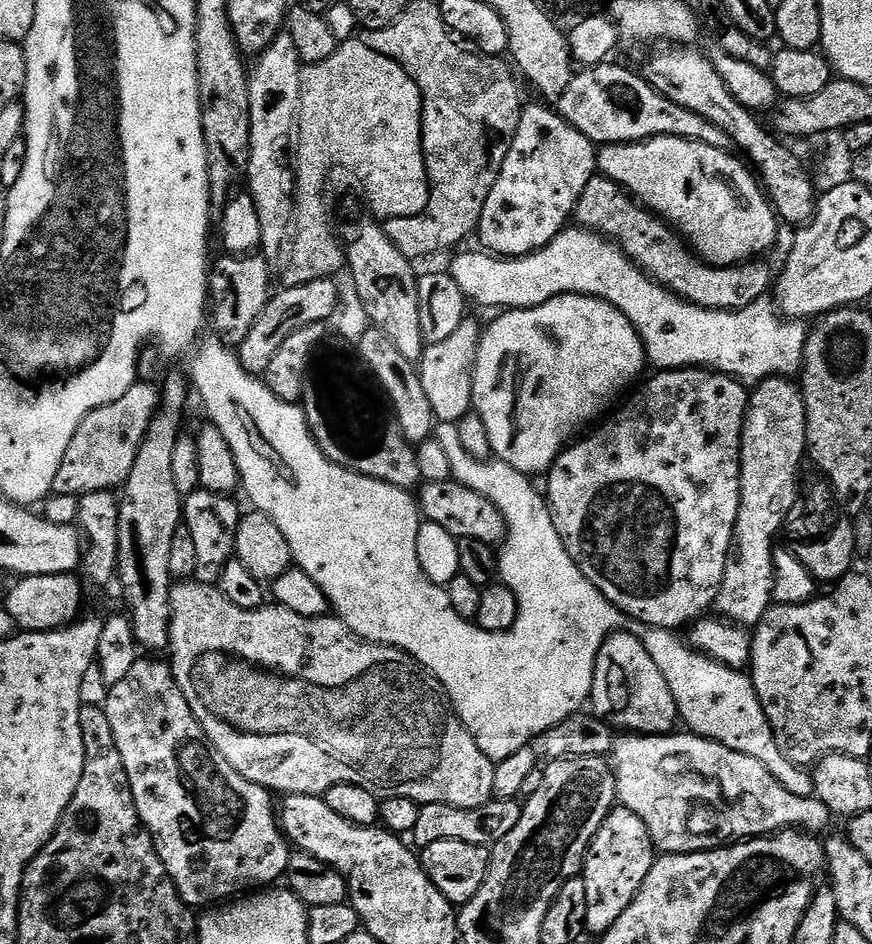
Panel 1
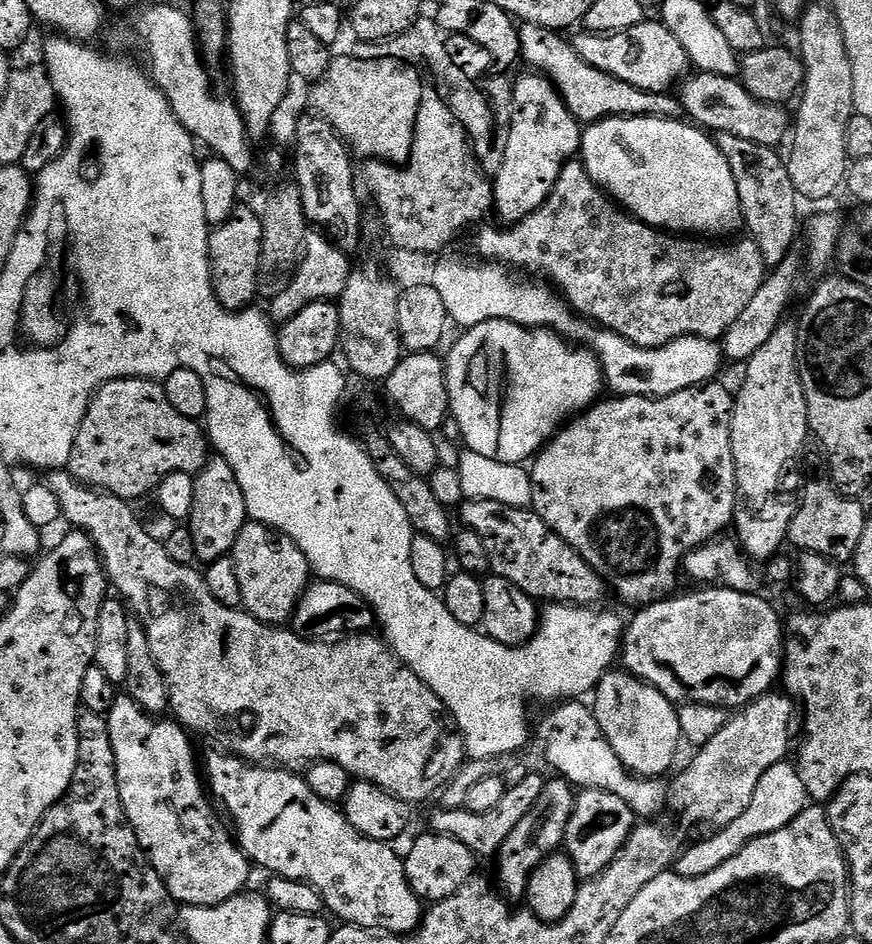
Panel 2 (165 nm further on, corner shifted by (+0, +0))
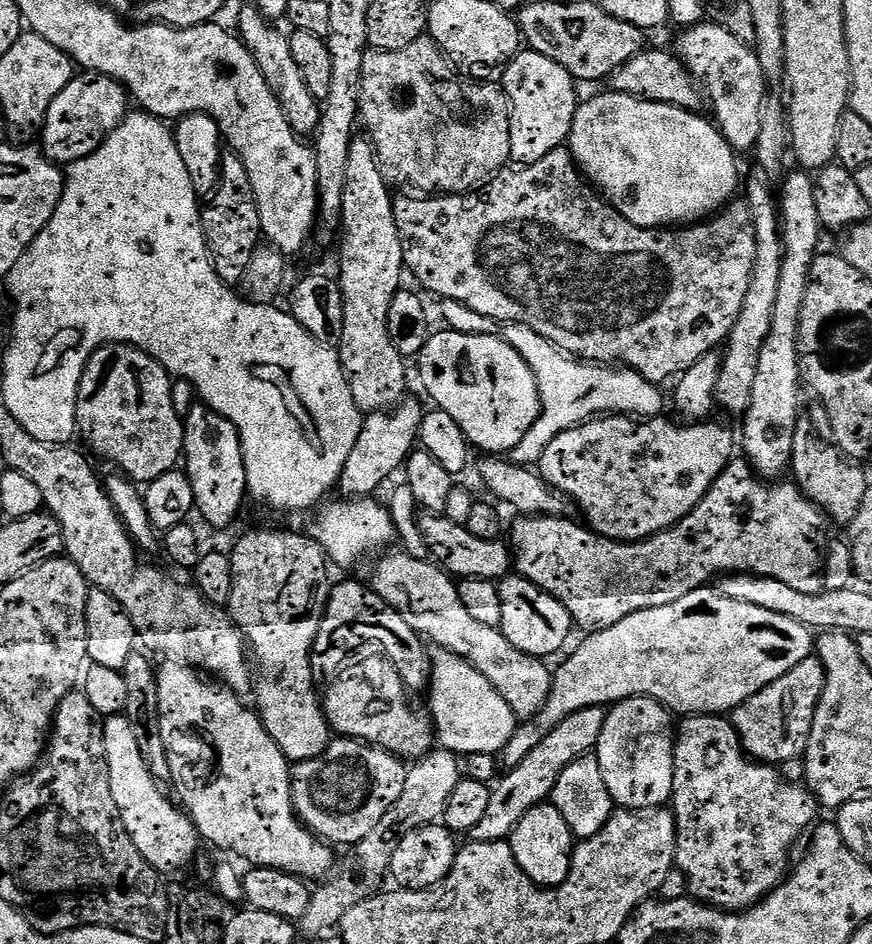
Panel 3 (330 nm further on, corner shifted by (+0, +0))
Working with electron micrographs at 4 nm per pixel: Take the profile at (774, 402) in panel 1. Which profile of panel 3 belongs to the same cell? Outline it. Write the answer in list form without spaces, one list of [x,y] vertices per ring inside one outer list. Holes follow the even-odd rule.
[[[789,171],[783,177],[785,178],[784,194],[782,198],[780,197],[784,257],[782,258],[782,275],[778,278],[778,299],[774,306],[774,322],[771,323],[770,334],[766,338],[759,358],[758,375],[754,378],[750,406],[742,413],[742,420],[744,420],[742,452],[748,463],[752,465],[753,472],[761,478],[783,477],[780,475],[783,472],[785,475],[792,467],[794,434],[802,411],[798,326],[802,304],[806,302],[810,270],[821,251],[822,225],[818,218],[818,202],[814,202],[816,181],[811,171],[795,171],[792,173]]]

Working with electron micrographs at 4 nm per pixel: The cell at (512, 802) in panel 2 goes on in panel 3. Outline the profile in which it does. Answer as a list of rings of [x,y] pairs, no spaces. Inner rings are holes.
[[[587,708],[570,714],[570,718],[554,726],[552,733],[542,738],[542,742],[538,742],[538,746],[534,746],[534,750],[530,750],[530,754],[526,754],[516,768],[503,773],[502,779],[492,788],[490,807],[486,809],[482,822],[478,822],[470,833],[471,839],[478,842],[507,841],[518,822],[522,822],[534,806],[545,803],[551,797],[562,770],[566,770],[570,762],[589,755],[595,749],[598,738],[602,738],[607,717],[604,708]]]

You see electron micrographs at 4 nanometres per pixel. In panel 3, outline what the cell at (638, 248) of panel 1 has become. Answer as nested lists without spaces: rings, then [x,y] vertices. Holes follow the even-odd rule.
[[[567,147],[550,150],[550,154],[536,164],[520,166],[515,170],[517,172],[501,170],[479,190],[467,194],[436,194],[431,198],[416,198],[420,200],[404,196],[395,201],[394,218],[398,226],[398,238],[402,238],[404,267],[410,276],[412,272],[425,293],[433,292],[440,296],[441,301],[458,302],[486,318],[494,318],[500,324],[530,326],[530,330],[542,334],[542,338],[578,360],[632,368],[657,386],[663,385],[663,380],[671,381],[679,377],[687,368],[694,366],[702,354],[717,351],[727,341],[734,322],[738,322],[738,314],[742,314],[742,302],[746,302],[746,290],[750,290],[750,278],[754,274],[756,230],[747,199],[733,199],[723,211],[713,215],[707,222],[673,228],[643,228],[634,226],[634,222],[626,219],[592,187],[577,168],[576,160]]]

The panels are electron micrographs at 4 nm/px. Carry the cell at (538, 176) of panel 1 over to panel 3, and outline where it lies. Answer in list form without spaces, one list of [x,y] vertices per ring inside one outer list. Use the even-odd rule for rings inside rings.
[[[521,50],[503,69],[502,87],[510,96],[510,154],[517,165],[536,164],[550,150],[565,147],[572,134],[572,123],[576,117],[577,81],[558,62],[531,50]]]

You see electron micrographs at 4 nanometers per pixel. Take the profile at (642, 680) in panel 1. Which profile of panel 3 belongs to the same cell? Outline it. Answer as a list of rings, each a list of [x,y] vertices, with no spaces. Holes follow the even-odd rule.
[[[635,696],[611,705],[607,714],[594,754],[602,766],[602,778],[606,778],[613,805],[624,810],[665,807],[671,801],[674,786],[673,713],[649,696]]]

